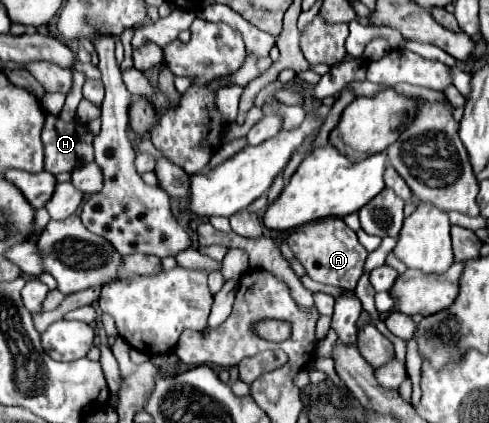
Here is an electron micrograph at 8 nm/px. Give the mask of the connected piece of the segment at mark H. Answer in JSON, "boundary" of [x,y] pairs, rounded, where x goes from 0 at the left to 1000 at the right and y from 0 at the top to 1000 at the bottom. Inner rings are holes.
{"boundary":[[[96,265],[88,303],[92,402],[104,411],[145,407],[157,388],[190,378],[190,317],[162,288],[129,288]]]}

